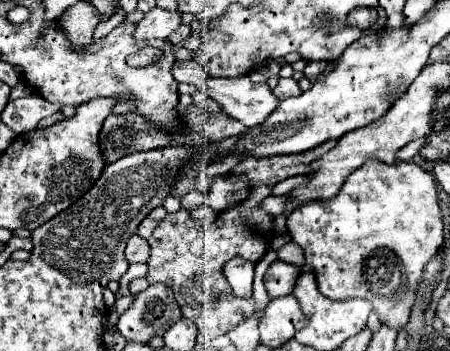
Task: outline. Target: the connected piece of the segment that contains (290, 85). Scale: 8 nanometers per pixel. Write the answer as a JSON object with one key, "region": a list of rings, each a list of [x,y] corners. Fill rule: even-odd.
{"region":[[[279,79],[279,83],[277,83],[277,87],[273,89],[273,93],[275,93],[277,99],[287,99],[287,97],[299,95],[301,89],[299,89],[299,85],[297,85],[295,79]]]}

